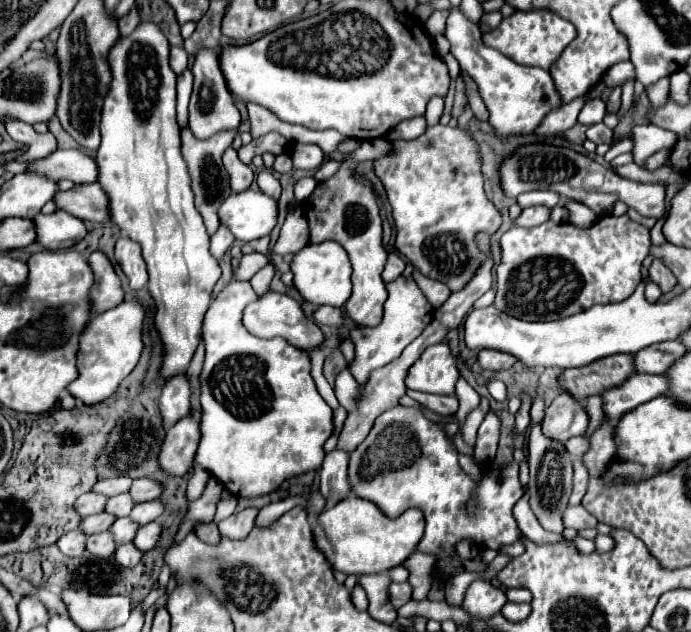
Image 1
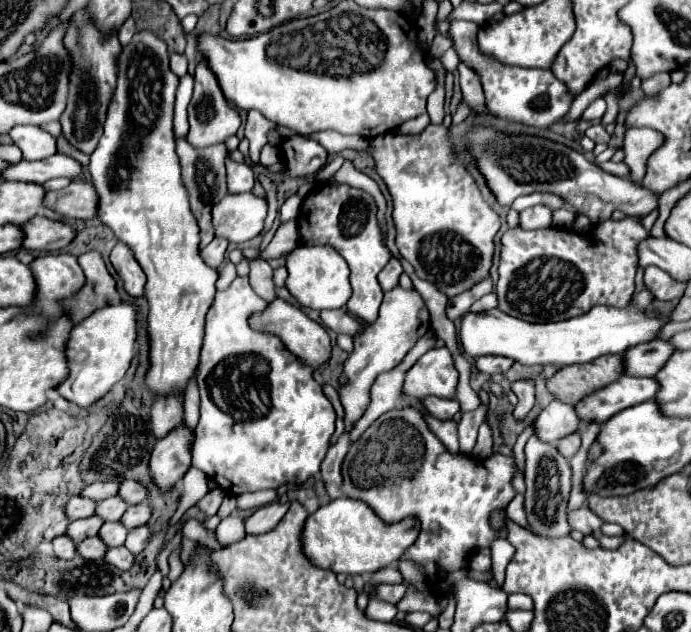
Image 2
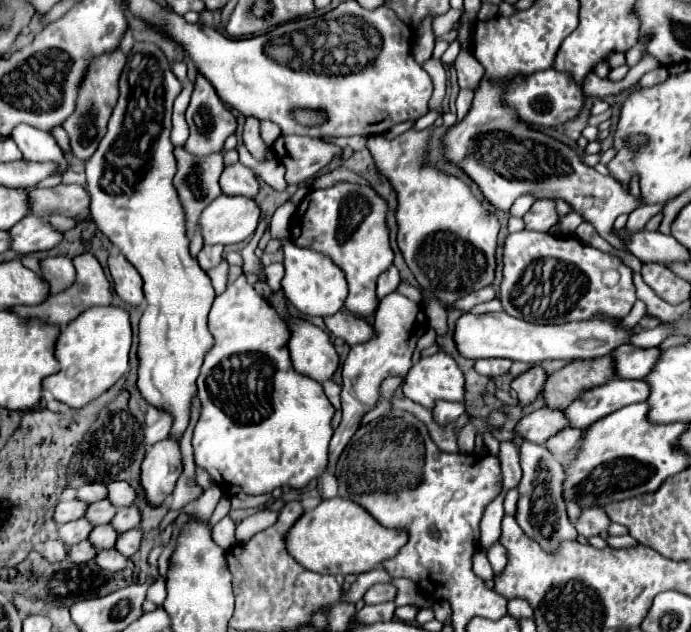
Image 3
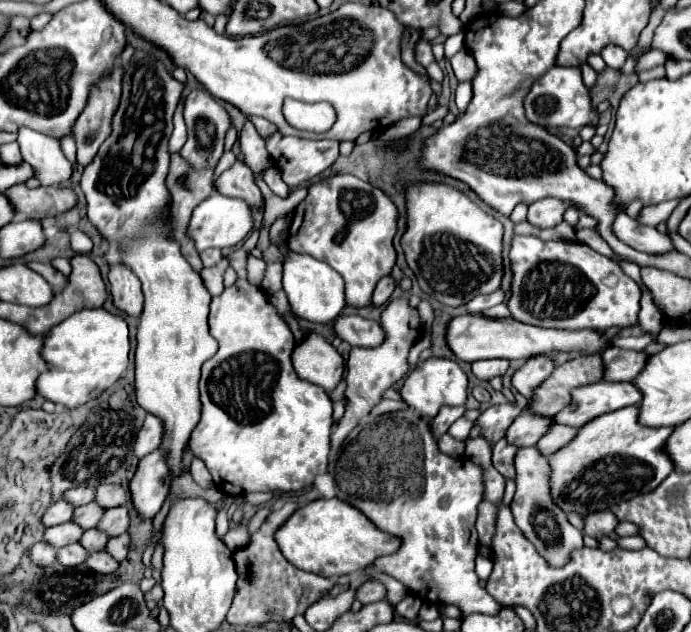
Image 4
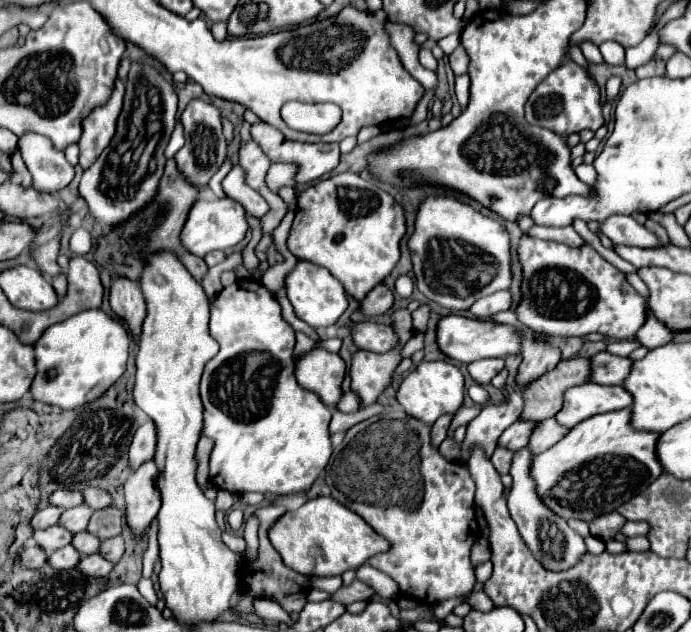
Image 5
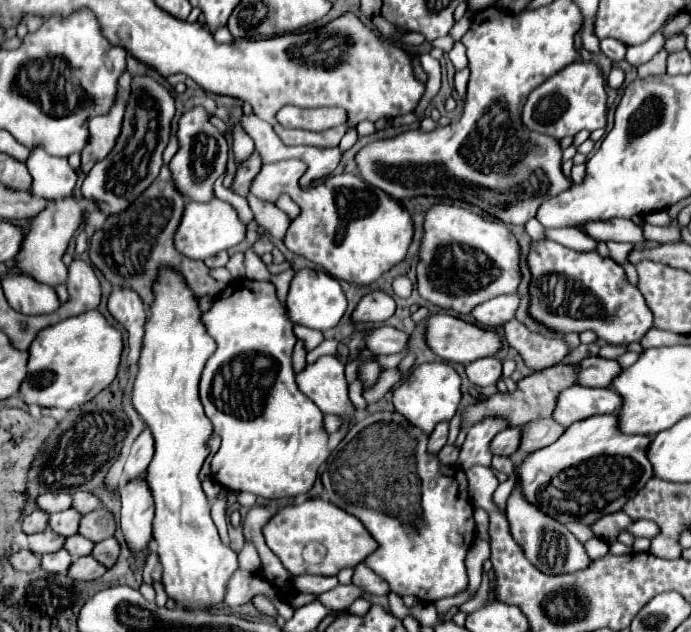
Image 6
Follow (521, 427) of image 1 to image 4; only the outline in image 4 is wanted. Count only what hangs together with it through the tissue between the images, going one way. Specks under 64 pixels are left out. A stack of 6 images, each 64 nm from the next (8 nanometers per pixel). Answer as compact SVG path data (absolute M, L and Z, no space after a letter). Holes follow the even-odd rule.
M536 356L532 360L526 360L526 364L514 374L512 386L526 398L532 400L534 390L538 384L542 384L552 374L552 360L546 356Z

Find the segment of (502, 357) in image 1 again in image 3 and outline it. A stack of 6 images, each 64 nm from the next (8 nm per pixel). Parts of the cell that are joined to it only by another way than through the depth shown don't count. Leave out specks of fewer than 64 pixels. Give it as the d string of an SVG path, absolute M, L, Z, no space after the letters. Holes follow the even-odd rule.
M484 358L484 360L476 360L476 364L474 364L476 372L482 376L488 376L488 378L506 374L510 370L510 366L512 366L512 360L506 360L506 358Z

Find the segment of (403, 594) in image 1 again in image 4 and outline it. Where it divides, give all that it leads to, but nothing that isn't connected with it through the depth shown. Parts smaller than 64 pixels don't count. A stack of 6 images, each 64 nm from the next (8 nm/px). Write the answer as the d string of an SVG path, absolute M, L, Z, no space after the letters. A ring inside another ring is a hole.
M366 582L364 586L360 586L356 600L360 600L362 604L372 604L372 602L380 602L386 598L386 588L380 582Z

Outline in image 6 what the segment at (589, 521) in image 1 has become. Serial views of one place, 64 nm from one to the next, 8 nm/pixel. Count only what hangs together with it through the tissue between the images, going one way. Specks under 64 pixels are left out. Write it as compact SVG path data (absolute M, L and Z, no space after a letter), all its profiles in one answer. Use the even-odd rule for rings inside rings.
M614 512L614 514L602 516L590 528L592 528L592 532L594 532L596 538L600 538L604 542L614 542L618 538L618 534L628 528L630 522L632 520L628 516L624 516L624 512Z

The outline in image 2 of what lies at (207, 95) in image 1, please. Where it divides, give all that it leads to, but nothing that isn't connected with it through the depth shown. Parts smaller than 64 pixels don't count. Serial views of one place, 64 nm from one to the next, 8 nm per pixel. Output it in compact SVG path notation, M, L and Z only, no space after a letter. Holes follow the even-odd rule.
M200 60L194 72L194 96L188 106L188 120L190 120L190 132L188 142L196 148L206 148L208 144L218 144L220 140L226 140L228 136L234 136L240 128L240 114L238 110L224 98L224 92L214 76L214 72L208 68L206 60Z

